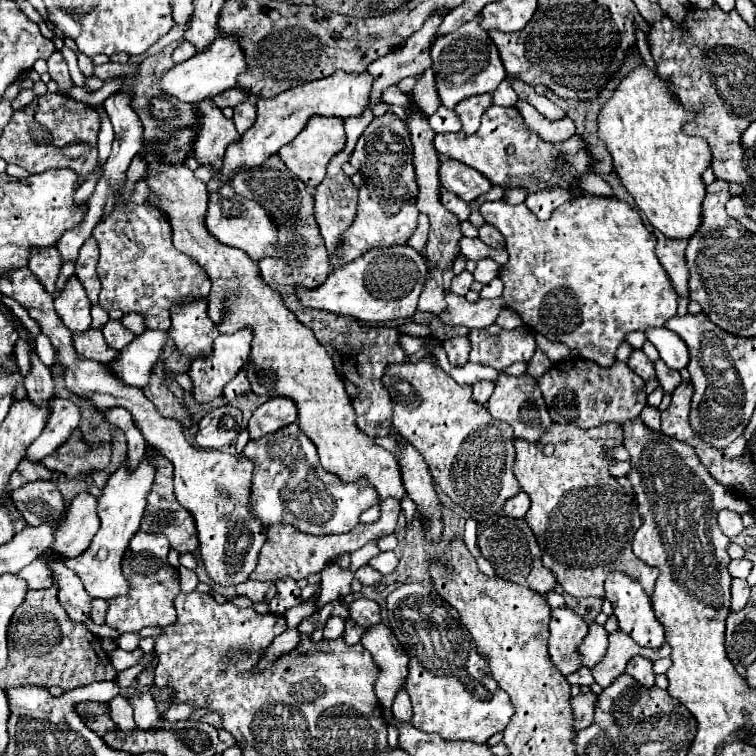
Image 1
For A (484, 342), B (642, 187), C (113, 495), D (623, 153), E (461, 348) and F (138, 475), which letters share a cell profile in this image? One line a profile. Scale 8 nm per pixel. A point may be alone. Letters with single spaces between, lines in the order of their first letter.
A
B D
C F
E

